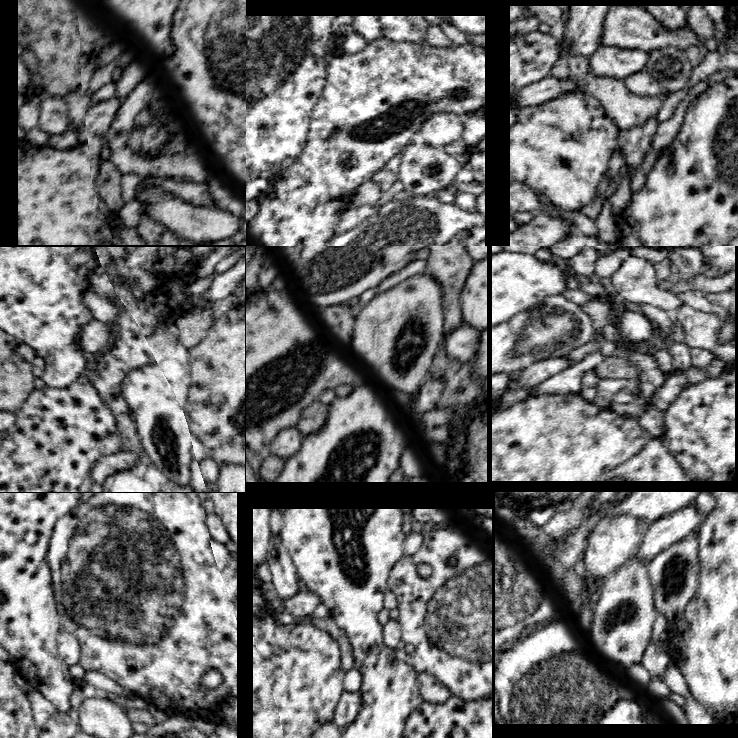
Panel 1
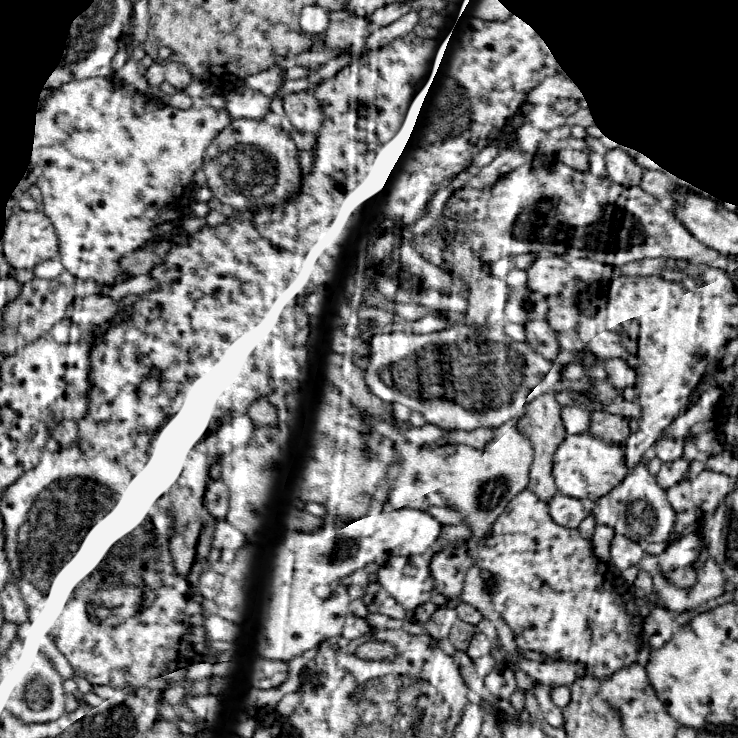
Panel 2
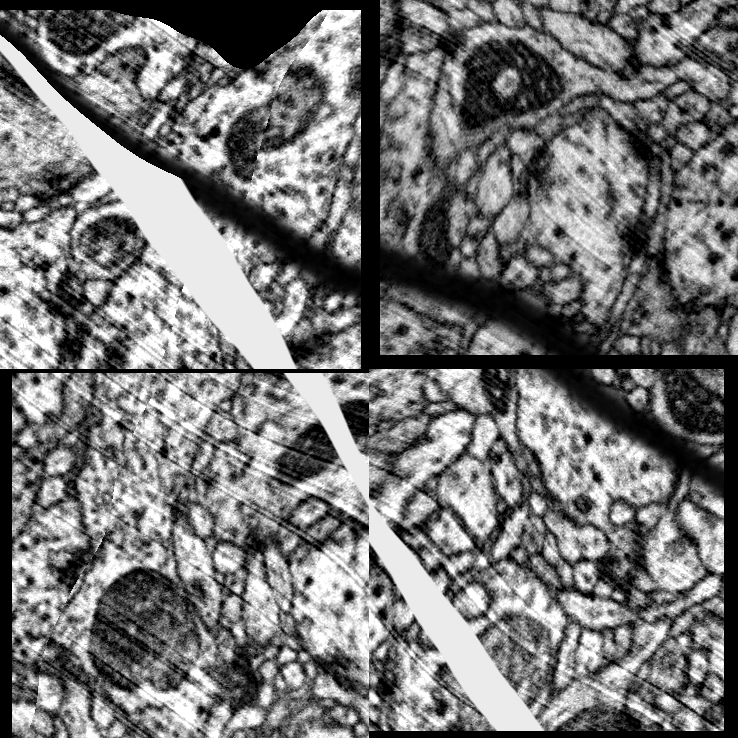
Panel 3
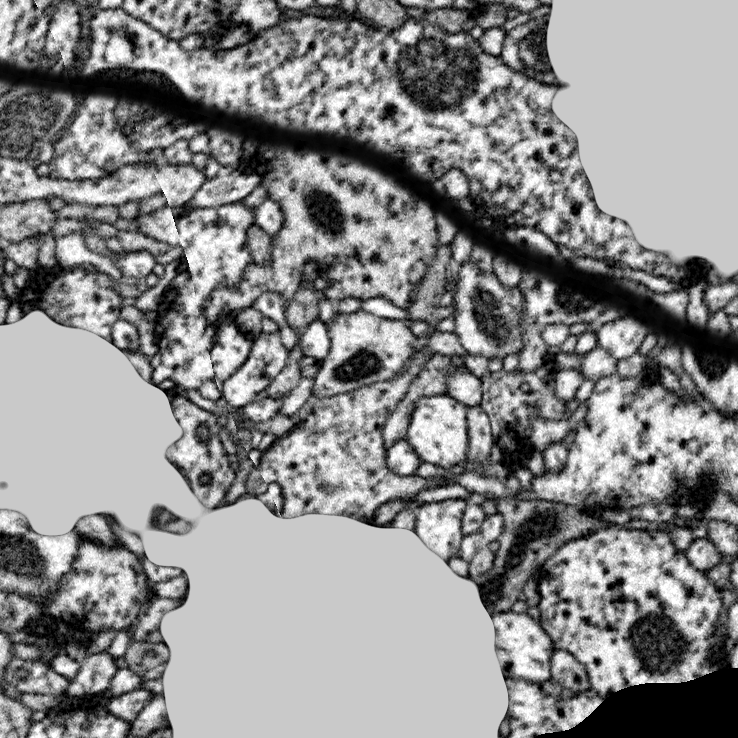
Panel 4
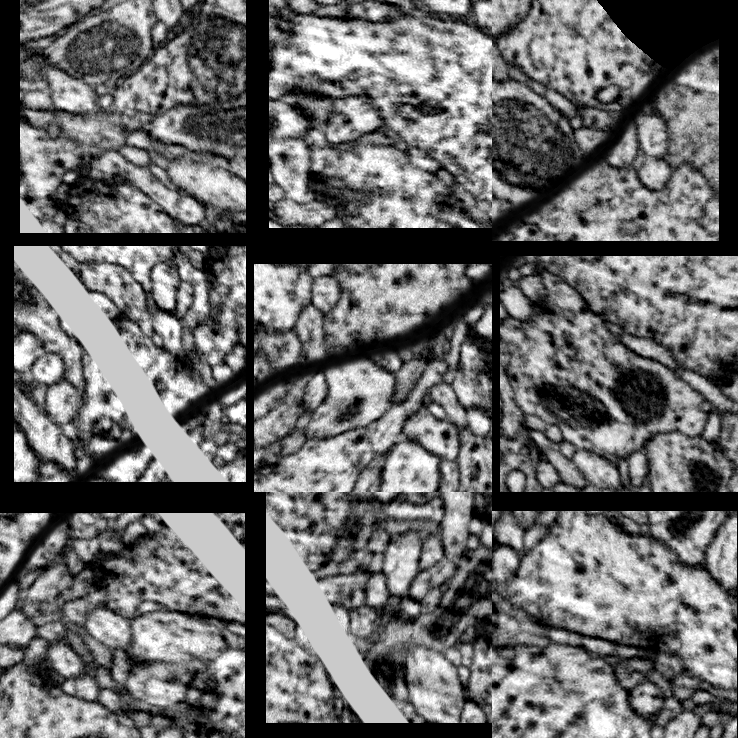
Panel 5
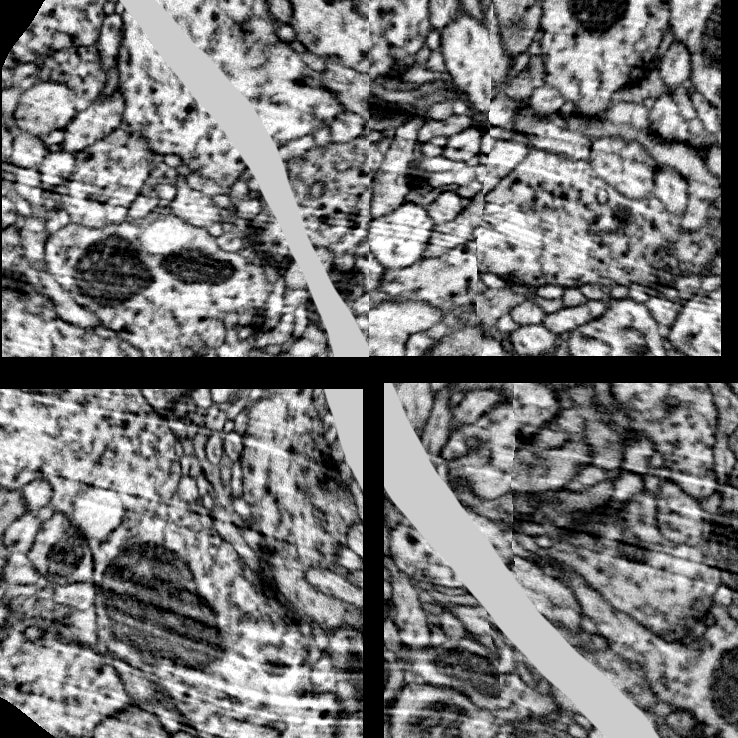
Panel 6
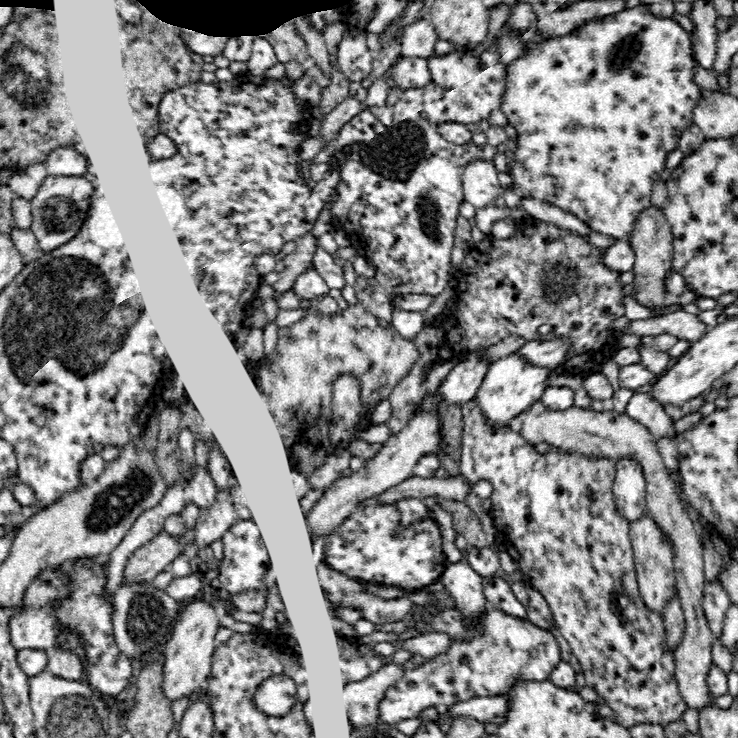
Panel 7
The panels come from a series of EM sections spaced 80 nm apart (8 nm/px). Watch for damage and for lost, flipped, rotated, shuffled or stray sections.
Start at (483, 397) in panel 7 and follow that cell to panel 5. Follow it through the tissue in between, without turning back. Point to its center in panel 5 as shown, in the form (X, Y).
(410, 478)

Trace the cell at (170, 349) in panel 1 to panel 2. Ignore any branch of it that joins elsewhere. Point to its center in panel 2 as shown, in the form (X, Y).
(192, 474)

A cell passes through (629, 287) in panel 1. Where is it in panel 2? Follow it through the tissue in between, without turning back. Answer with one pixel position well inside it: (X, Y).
(709, 487)

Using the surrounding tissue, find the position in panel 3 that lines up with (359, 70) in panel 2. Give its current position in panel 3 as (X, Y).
(169, 146)

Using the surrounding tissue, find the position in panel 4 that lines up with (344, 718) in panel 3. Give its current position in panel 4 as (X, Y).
(113, 329)

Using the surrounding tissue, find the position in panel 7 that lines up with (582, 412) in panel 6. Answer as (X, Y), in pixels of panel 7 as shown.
(430, 600)

